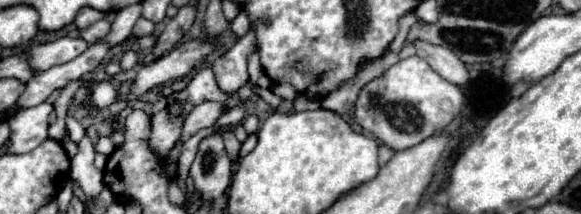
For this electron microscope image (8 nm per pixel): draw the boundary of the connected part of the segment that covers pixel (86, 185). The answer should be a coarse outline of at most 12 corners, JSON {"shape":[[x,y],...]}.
{"shape":[[88,135],[72,157],[70,177],[86,197],[104,189],[102,171],[94,167],[94,143]]}

